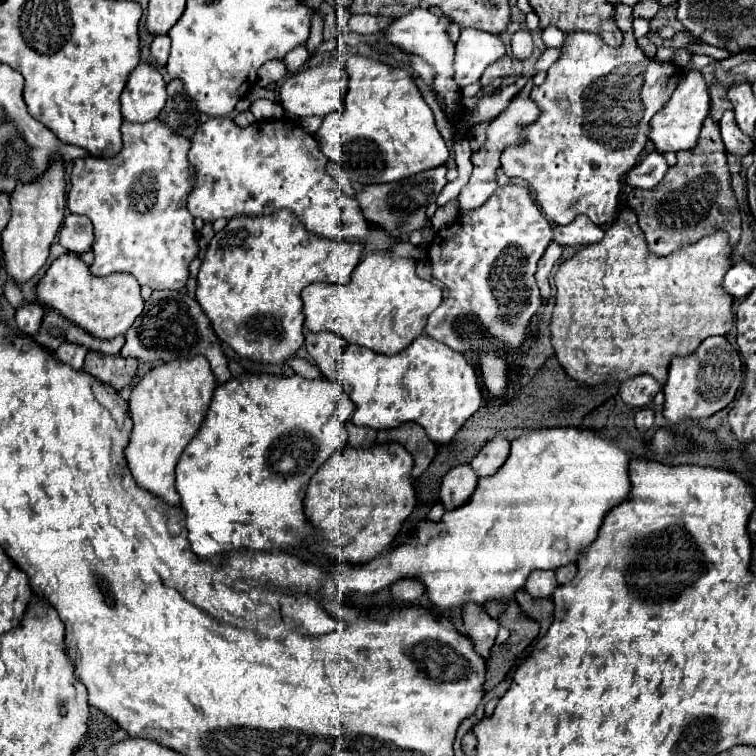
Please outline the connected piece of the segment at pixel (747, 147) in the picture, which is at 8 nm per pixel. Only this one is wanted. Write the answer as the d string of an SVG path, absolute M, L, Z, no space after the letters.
M726 110L722 120L720 120L720 132L722 132L722 140L726 146L726 152L736 154L736 156L744 156L752 150L752 140L748 140L748 136L744 136L734 120L734 112Z

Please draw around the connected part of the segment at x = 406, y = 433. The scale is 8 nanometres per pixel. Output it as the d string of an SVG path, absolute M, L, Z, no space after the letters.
M406 422L406 424L400 424L398 428L390 428L390 430L380 430L376 440L378 442L396 440L396 442L404 444L416 462L414 472L412 472L414 478L418 478L428 468L428 464L432 462L432 458L436 454L436 444L426 436L424 428L414 422Z

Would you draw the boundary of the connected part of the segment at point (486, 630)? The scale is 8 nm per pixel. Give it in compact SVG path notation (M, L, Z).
M468 604L468 608L462 610L462 618L464 618L468 636L474 640L476 650L484 658L488 658L490 648L494 646L494 640L498 634L498 622L492 620L484 608L472 608L472 604Z

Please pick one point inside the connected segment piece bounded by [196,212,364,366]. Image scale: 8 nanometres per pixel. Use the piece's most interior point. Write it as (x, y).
(251, 277)

